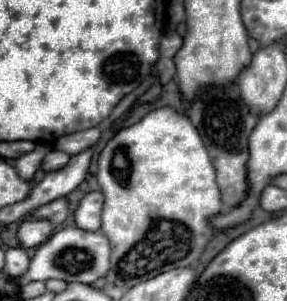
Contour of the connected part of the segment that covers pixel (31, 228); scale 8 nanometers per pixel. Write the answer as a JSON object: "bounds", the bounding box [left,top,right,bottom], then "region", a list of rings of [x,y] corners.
{"bounds":[17,218,53,248],"region":[[[27,218],[21,222],[17,230],[17,238],[25,248],[35,248],[43,244],[51,234],[53,234],[53,224],[49,220],[37,220],[37,218]]]}

